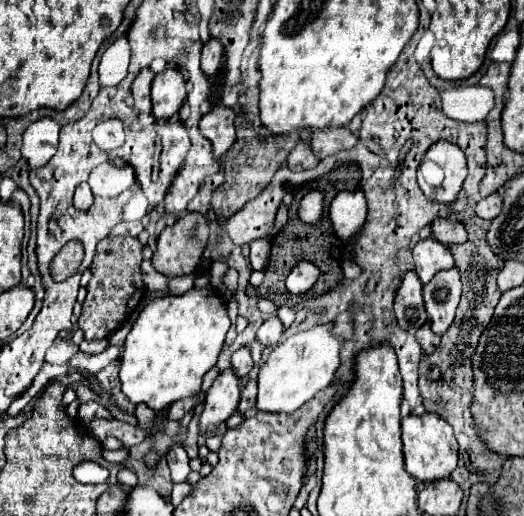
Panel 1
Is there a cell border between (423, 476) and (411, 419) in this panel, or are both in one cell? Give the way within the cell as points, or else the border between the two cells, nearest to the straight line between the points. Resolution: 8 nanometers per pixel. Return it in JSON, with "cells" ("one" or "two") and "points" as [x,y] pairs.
{"cells":"one","points":[[419,469],[419,449]]}

